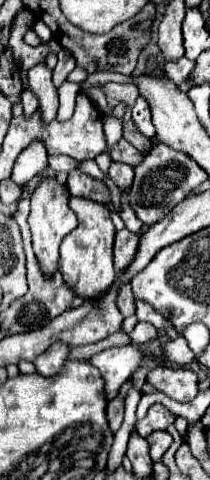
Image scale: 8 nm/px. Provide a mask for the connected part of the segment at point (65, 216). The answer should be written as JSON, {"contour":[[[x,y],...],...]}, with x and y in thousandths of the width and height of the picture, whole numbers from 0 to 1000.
{"contour":[[[200,375],[190,388],[152,400],[152,438],[133,450],[133,467],[152,483],[152,517],[181,538],[190,563],[219,579],[248,579],[248,571],[276,563],[276,542],[286,542],[276,521],[305,492],[324,492],[371,471],[371,454],[324,429],[324,408],[333,404],[276,375]]]}

